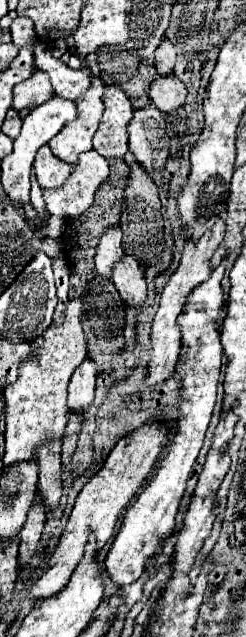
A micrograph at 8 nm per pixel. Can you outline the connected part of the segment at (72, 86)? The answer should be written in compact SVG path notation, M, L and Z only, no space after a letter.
M35 44L35 66L49 74L53 90L57 96L75 102L79 96L83 96L91 86L91 72L89 68L73 70L61 60L53 58L49 50L45 50L43 44Z

